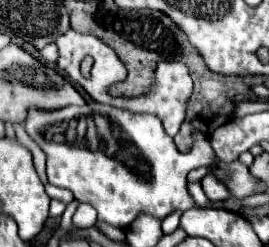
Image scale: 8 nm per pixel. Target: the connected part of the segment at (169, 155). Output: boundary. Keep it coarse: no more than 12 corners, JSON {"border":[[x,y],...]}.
{"border":[[100,103],[24,127],[48,181],[128,229],[198,207],[180,153],[156,117]]}

